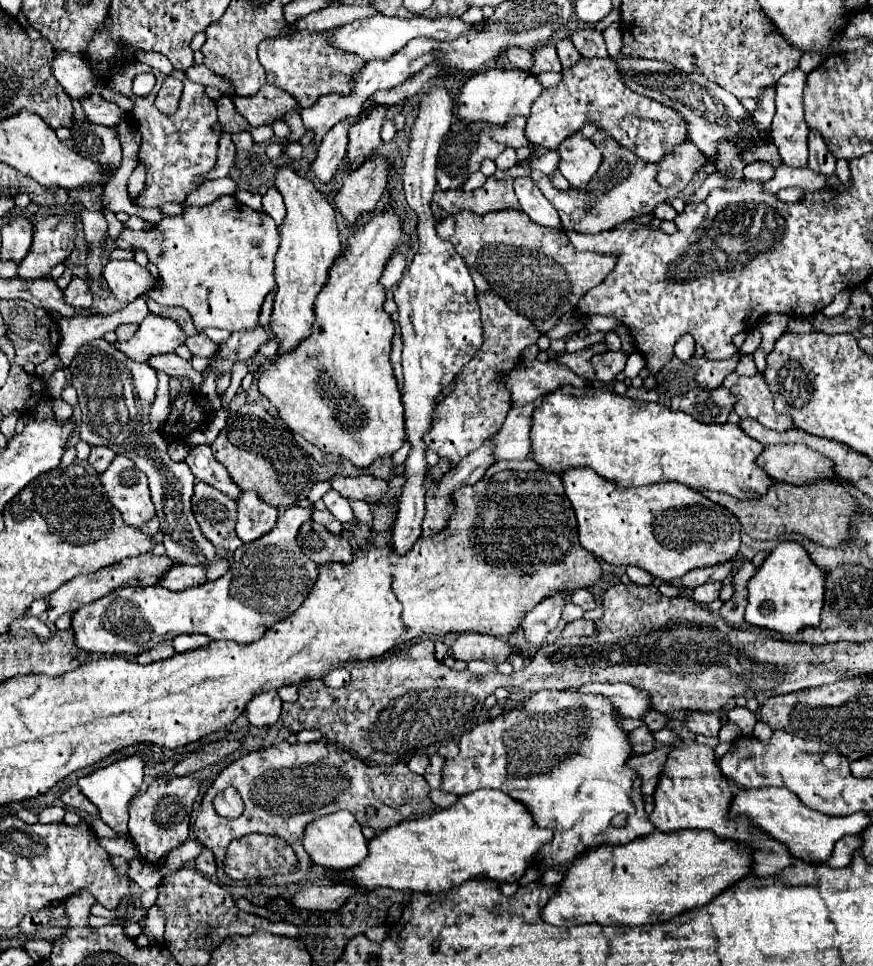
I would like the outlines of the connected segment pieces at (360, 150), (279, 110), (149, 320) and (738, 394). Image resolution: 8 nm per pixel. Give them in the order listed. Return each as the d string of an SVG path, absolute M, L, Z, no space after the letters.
M372 103L368 105L366 117L354 123L348 131L348 161L352 167L358 167L364 163L364 159L380 145L380 129L386 121L388 105L382 103Z
M272 85L260 87L260 91L252 97L236 97L234 105L252 127L274 125L276 121L284 121L290 111L302 113L300 103L296 103L292 95Z
M150 313L138 327L136 335L126 343L116 343L134 361L146 361L156 353L172 353L186 341L186 333L178 321Z
M734 371L732 375L728 375L728 379L724 379L724 387L736 397L734 411L740 417L752 417L774 431L792 429L792 421L786 415L774 411L772 393L760 373L756 373L754 377L742 377Z

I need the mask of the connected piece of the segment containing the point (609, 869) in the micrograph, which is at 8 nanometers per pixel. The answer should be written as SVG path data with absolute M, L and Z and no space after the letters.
M680 829L672 833L654 831L620 847L596 847L596 851L578 855L566 869L564 879L558 883L552 901L544 905L542 919L550 925L600 923L618 927L638 927L646 923L660 923L688 909L710 903L716 895L720 895L720 891L740 881L748 873L750 853L746 853L744 847L738 847L736 841L724 841L712 831L702 829Z

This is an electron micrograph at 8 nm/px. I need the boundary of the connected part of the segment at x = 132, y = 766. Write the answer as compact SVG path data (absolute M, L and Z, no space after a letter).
M138 755L124 757L108 767L96 769L92 775L80 777L78 787L80 791L98 807L102 821L112 827L120 837L128 837L128 803L138 793L144 777L144 763Z

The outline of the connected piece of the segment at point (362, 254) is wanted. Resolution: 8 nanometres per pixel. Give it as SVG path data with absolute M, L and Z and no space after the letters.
M386 209L382 211L380 215L376 215L374 219L370 219L360 231L356 231L348 243L348 249L340 255L340 259L332 265L330 269L330 277L324 285L324 289L320 291L320 295L316 297L316 323L312 327L312 335L308 339L304 339L294 351L282 355L278 361L272 361L268 365L262 367L262 373L258 377L258 389L264 397L270 399L270 403L276 407L278 411L278 417L298 435L302 435L306 441L310 441L312 445L316 445L322 453L336 453L340 455L342 459L348 459L352 465L356 465L358 469L368 469L374 461L382 459L382 457L390 457L394 455L402 445L404 445L404 439L406 439L406 431L404 431L404 407L402 407L402 401L400 401L400 389L398 389L398 383L396 383L396 377L394 377L394 371L392 371L392 363L390 363L390 341L392 341L392 335L394 335L394 325L390 321L390 315L382 309L384 305L384 299L386 299L386 293L384 293L384 287L378 283L382 271L384 271L384 265L386 261L390 259L392 251L396 249L396 245L400 243L400 219L396 217L396 213L392 209Z

